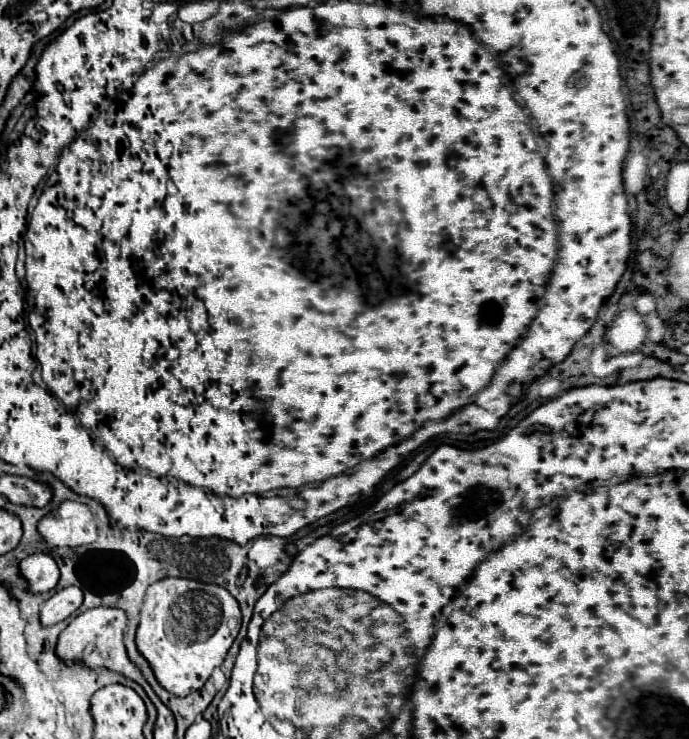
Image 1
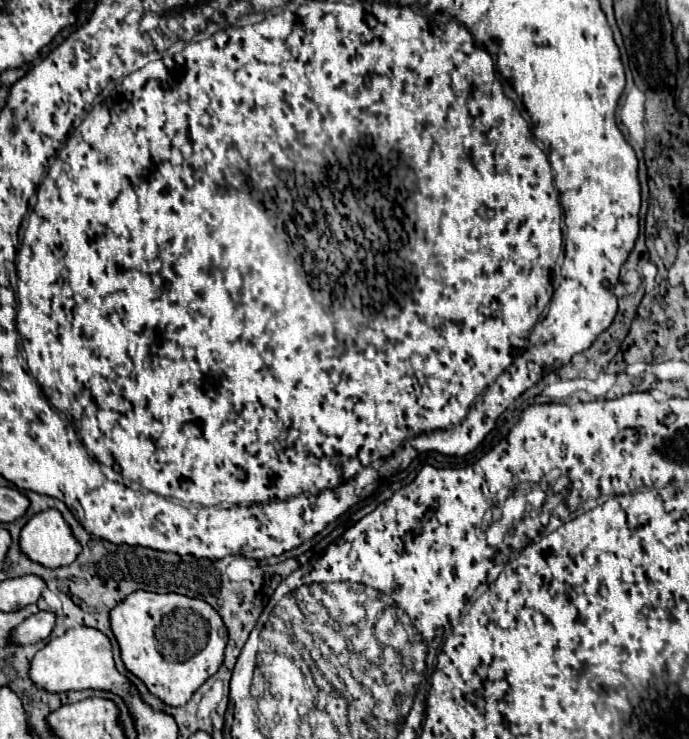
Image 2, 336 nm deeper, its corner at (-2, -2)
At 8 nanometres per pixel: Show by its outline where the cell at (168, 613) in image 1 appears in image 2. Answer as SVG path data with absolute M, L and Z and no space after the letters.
M133 592L121 604L109 612L111 630L119 642L121 660L125 668L143 680L153 696L157 696L167 706L183 706L193 696L193 692L211 678L221 662L227 644L227 628L221 616L203 600L193 600L177 594L155 594L155 592Z

